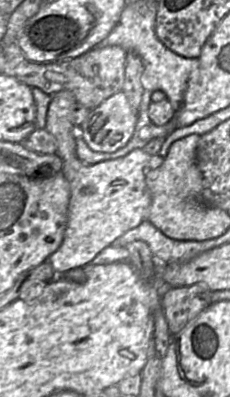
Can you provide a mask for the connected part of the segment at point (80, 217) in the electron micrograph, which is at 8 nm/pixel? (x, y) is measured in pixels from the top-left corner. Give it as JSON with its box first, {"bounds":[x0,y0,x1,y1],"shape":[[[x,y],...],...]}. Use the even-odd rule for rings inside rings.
{"bounds":[46,91,164,275],"shape":[[[71,91],[54,94],[49,104],[46,126],[57,141],[57,155],[62,160],[62,173],[70,184],[68,221],[61,246],[49,256],[56,275],[64,275],[75,268],[83,268],[105,248],[129,230],[136,228],[148,217],[151,193],[147,176],[158,169],[164,157],[149,155],[143,149],[135,149],[124,157],[106,160],[93,165],[82,163],[76,154],[76,134],[79,128],[73,124],[76,99]]]}

